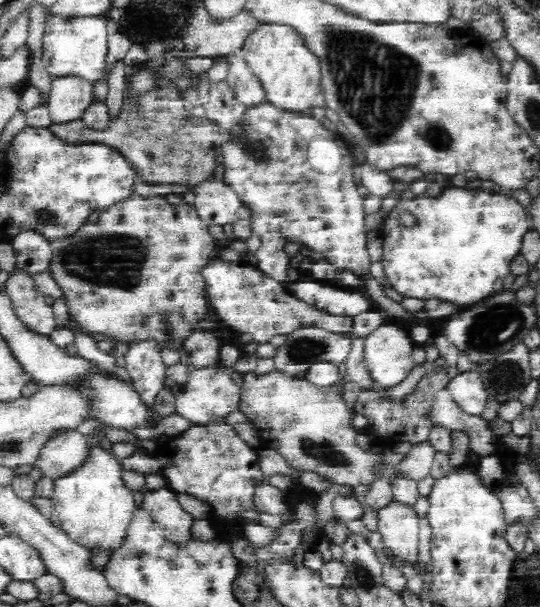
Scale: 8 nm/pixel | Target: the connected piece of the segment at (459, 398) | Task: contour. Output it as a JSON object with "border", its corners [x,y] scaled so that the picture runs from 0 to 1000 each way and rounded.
{"border":[[[876,606],[870,611],[846,613],[831,624],[826,641],[839,662],[861,680],[887,685],[898,675],[904,656],[894,631]]]}

